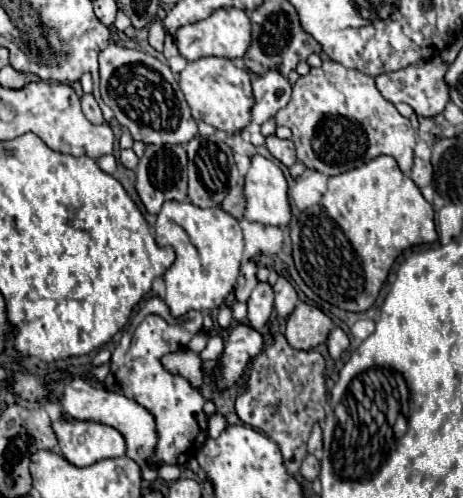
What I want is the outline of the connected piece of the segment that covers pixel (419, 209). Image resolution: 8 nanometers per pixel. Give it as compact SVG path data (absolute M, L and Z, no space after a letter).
M387 155L329 177L327 187L321 203L305 209L291 227L295 267L321 299L345 311L367 311L375 303L393 261L413 245L437 241L435 213L419 187Z

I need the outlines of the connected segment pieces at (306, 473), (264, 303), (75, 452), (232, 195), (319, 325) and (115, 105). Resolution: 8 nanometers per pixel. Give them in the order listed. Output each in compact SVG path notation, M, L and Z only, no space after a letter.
M307 455L307 457L303 459L301 475L303 475L307 481L315 481L315 479L317 479L317 475L319 475L319 461L315 459L315 455Z
M257 283L247 301L247 307L249 307L247 319L251 327L263 329L273 313L273 287L269 283Z
M59 417L51 425L59 439L61 455L77 467L87 467L101 459L125 455L123 435L109 425L67 417Z
M243 185L233 187L233 189L227 193L227 197L225 197L225 201L221 203L221 207L223 207L227 213L231 213L235 219L243 219L243 211L245 211Z
M299 303L287 319L285 337L295 349L315 349L327 339L331 329L333 321L321 309Z
M109 43L99 53L101 67L101 97L115 113L115 119L129 129L135 141L143 143L179 143L185 145L197 135L197 123L191 117L187 101L179 91L177 77L169 65L139 51Z

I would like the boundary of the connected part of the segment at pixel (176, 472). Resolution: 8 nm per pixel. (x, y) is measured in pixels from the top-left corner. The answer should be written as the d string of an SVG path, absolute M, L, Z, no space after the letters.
M161 464L158 467L158 476L166 482L175 481L180 478L182 471L182 466Z

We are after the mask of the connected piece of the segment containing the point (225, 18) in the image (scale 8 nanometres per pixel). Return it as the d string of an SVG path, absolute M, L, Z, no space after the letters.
M221 7L221 9L213 11L209 17L181 27L175 35L175 43L177 43L177 47L181 45L181 55L187 61L195 61L195 59L201 59L207 55L229 57L229 59L231 57L243 57L249 43L251 43L251 21L249 21L247 13L241 9Z

